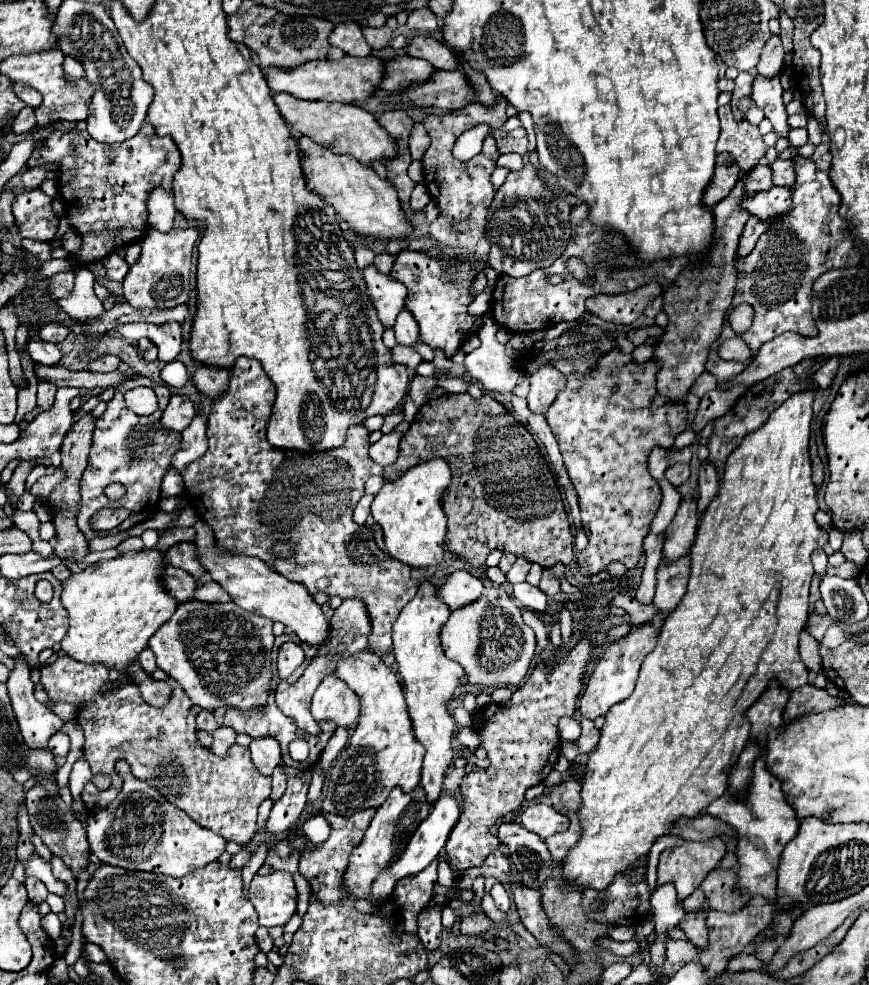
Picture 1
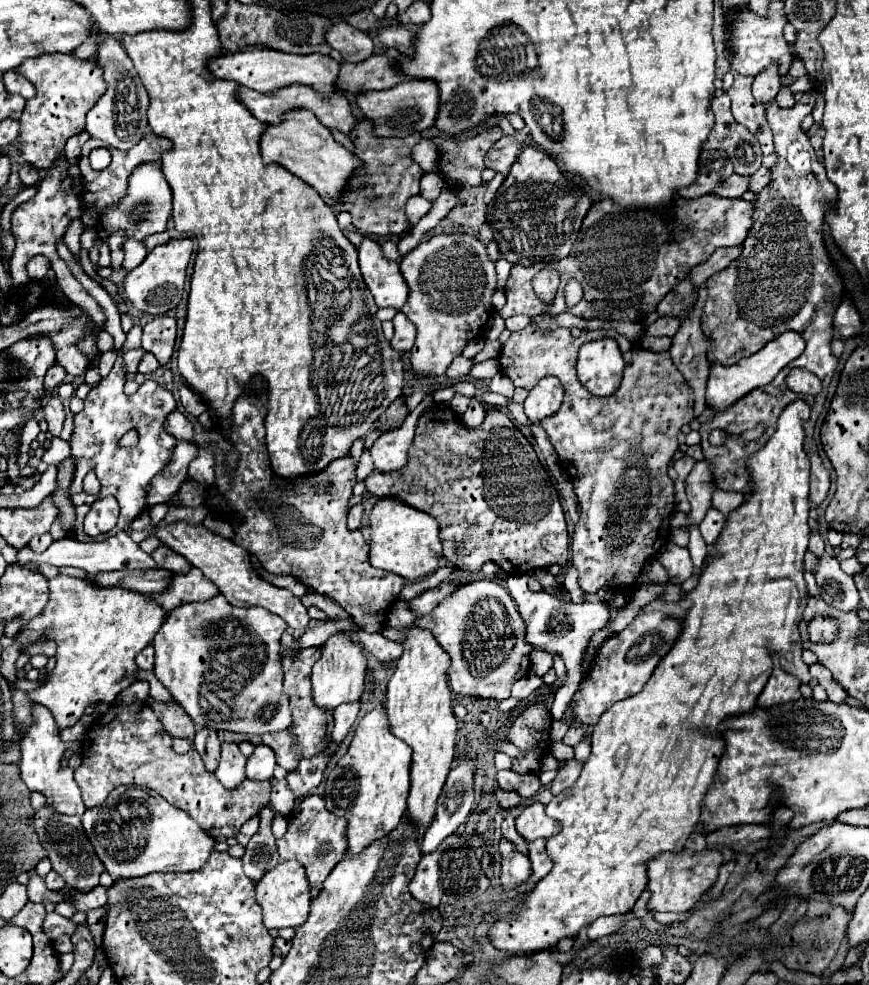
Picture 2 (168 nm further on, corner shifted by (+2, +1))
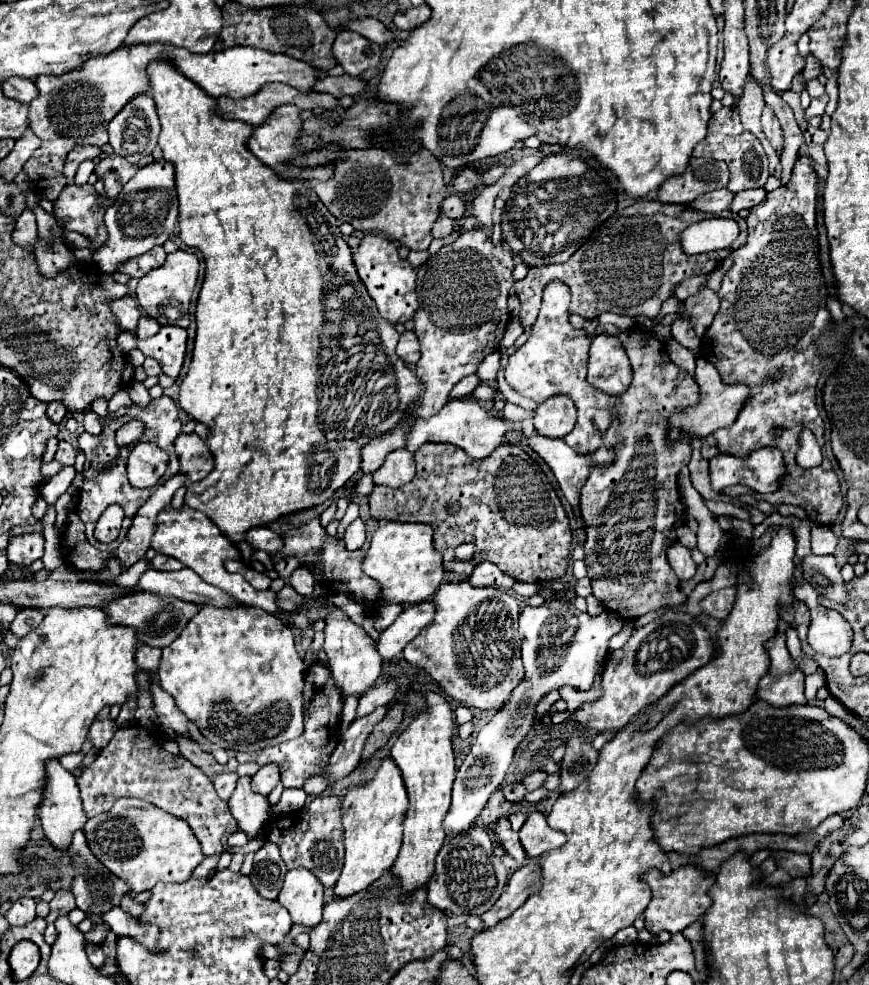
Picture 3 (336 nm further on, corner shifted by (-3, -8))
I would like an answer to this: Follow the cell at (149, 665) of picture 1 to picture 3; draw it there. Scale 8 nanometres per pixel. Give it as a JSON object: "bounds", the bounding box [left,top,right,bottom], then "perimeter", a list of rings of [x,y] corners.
{"bounds":[136,644,160,674],"perimeter":[[[140,644],[140,652],[136,652],[136,664],[140,670],[148,674],[156,674],[156,668],[160,664],[160,648]]]}

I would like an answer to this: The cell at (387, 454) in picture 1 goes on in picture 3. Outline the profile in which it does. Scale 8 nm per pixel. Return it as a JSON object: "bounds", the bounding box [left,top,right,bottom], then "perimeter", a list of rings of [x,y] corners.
{"bounds":[374,448,416,488],"perimeter":[[[398,448],[390,452],[384,464],[374,472],[374,484],[384,484],[390,488],[400,488],[408,484],[416,474],[414,454],[408,448]]]}

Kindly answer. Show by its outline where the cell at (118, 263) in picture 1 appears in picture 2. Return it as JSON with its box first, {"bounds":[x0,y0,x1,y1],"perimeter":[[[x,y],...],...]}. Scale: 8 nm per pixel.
{"bounds":[99,163,171,271],"perimeter":[[[145,163],[143,167],[137,167],[127,183],[127,199],[123,199],[119,207],[107,207],[107,211],[103,211],[103,219],[99,219],[99,237],[109,245],[111,267],[115,271],[121,269],[123,243],[127,239],[143,241],[147,233],[165,231],[169,215],[171,215],[171,187],[161,171],[161,165]]]}

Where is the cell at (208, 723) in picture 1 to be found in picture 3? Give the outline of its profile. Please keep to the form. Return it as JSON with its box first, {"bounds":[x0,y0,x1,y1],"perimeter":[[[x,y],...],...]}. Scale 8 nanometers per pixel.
{"bounds":[214,772,238,800],"perimeter":[[[224,772],[224,774],[214,778],[214,788],[222,796],[222,800],[230,798],[230,792],[234,790],[236,780],[238,780],[238,774],[234,774],[234,772]]]}

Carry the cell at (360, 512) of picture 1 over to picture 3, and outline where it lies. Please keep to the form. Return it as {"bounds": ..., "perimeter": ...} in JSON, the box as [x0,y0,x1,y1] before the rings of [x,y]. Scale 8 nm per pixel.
{"bounds":[344,518,364,550],"perimeter":[[[356,518],[356,520],[346,528],[344,542],[346,542],[346,548],[348,548],[348,550],[362,548],[362,544],[364,544],[364,522],[362,522],[362,518]]]}

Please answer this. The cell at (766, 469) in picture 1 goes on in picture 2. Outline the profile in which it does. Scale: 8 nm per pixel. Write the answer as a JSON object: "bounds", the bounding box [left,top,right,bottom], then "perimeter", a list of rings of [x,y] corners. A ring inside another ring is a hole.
{"bounds":[487,401,811,955],"perimeter":[[[803,401],[791,403],[781,413],[779,423],[777,423],[777,431],[769,439],[769,443],[763,449],[759,449],[755,455],[749,457],[747,465],[749,465],[751,481],[755,483],[755,491],[751,493],[751,497],[747,497],[747,501],[739,509],[735,509],[729,515],[727,525],[725,525],[721,537],[715,543],[717,555],[703,569],[703,573],[699,577],[699,585],[687,595],[687,599],[693,601],[693,607],[689,609],[689,613],[687,613],[687,617],[683,621],[683,633],[681,633],[679,641],[661,659],[659,667],[655,669],[655,673],[651,675],[651,679],[647,681],[643,691],[633,695],[633,697],[629,697],[629,699],[623,699],[623,701],[615,703],[615,707],[605,711],[601,715],[599,723],[591,729],[591,741],[593,741],[591,755],[585,761],[585,767],[583,767],[575,787],[569,789],[569,795],[561,795],[561,793],[555,795],[551,799],[551,803],[545,807],[545,813],[549,817],[557,819],[563,825],[561,833],[551,837],[551,839],[547,839],[547,845],[545,845],[545,851],[547,851],[547,855],[553,861],[553,869],[531,891],[527,891],[523,895],[521,907],[513,915],[499,917],[491,925],[491,929],[487,931],[487,937],[491,939],[493,947],[497,947],[497,949],[501,949],[505,953],[511,953],[511,955],[533,955],[537,951],[553,951],[561,939],[577,937],[581,927],[593,923],[597,917],[629,913],[633,909],[635,901],[639,899],[639,895],[647,887],[647,861],[657,857],[657,855],[661,855],[661,853],[667,853],[667,851],[679,853],[685,847],[687,837],[693,833],[693,829],[695,829],[695,825],[699,821],[703,797],[705,797],[705,793],[707,793],[707,789],[711,785],[711,779],[713,779],[713,775],[717,771],[719,757],[723,755],[723,741],[717,735],[717,725],[723,719],[731,717],[731,715],[741,715],[741,713],[747,713],[747,711],[751,711],[755,707],[757,697],[763,691],[763,687],[765,687],[765,683],[767,683],[767,679],[771,675],[771,669],[773,669],[769,649],[779,655],[781,667],[787,673],[799,677],[803,683],[809,683],[811,675],[809,675],[809,667],[801,661],[801,637],[799,637],[799,621],[803,619],[803,609],[805,609],[805,603],[807,603],[807,587],[805,587],[805,579],[803,579],[803,555],[807,551],[807,541],[809,541],[809,525],[807,525],[807,517],[809,517],[809,499],[807,499],[807,495],[809,495],[809,457],[803,451],[805,433],[803,433],[803,427],[801,427],[801,423],[807,421],[807,419],[809,419],[809,405],[803,403]],[[705,729],[709,731],[707,737],[703,733]]]}

